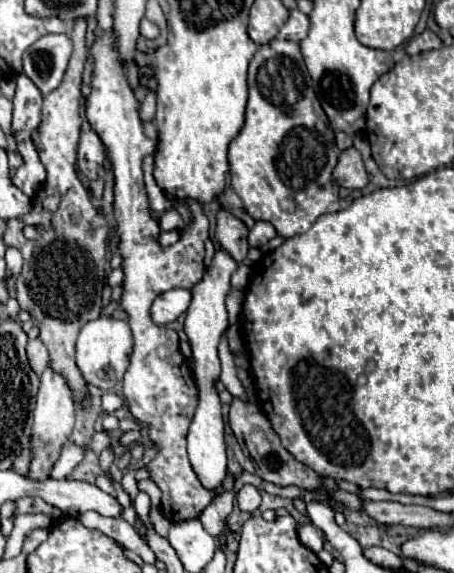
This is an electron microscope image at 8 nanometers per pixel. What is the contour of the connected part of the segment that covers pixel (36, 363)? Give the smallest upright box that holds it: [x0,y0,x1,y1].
[26,338,48,376]

